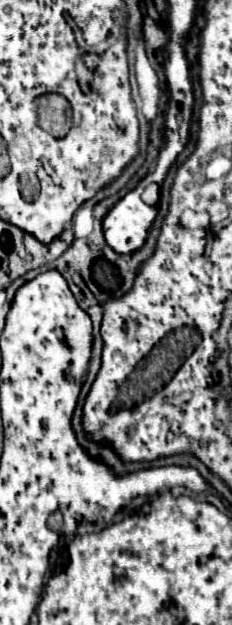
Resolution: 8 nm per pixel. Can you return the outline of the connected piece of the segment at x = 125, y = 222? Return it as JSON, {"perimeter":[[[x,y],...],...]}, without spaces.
{"perimeter":[[[159,163],[155,173],[147,175],[137,189],[129,191],[103,219],[105,241],[121,255],[141,249],[149,237],[149,229],[157,217],[157,209],[141,201],[141,189],[151,181],[161,181]]]}

